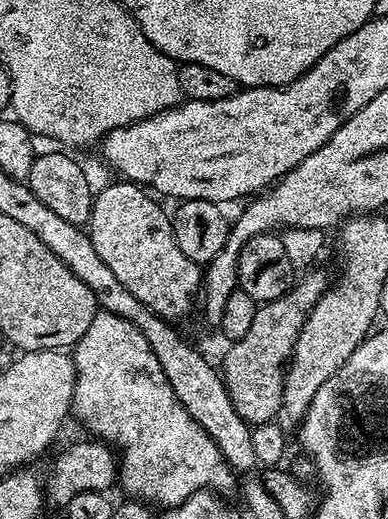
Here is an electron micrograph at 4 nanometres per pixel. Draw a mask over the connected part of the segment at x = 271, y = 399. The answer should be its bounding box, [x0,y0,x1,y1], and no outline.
[221,270,331,426]

